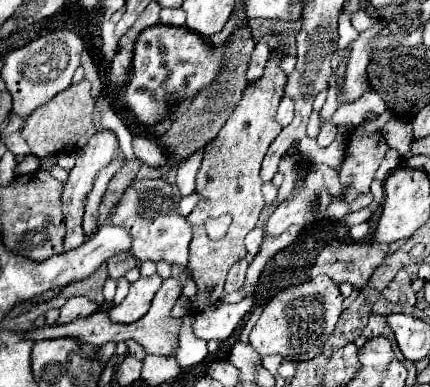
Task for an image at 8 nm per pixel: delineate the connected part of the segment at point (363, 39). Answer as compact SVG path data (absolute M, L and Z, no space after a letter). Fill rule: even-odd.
M380 22L376 28L370 28L366 32L360 34L358 40L354 40L354 48L348 60L348 80L342 86L342 92L338 96L338 106L342 104L350 104L354 100L358 100L362 96L362 92L366 90L366 66L368 66L368 52L370 52L370 44L368 40L374 38L380 30L384 28L384 22Z

